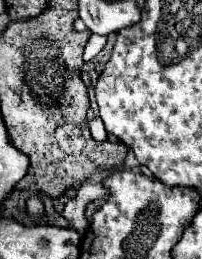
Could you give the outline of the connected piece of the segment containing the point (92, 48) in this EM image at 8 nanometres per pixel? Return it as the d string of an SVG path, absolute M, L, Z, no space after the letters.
M91 35L89 41L87 41L87 45L85 45L83 59L85 59L85 61L91 61L91 59L93 59L101 49L103 49L105 41L107 41L107 37L103 37L103 35Z

